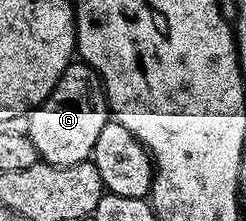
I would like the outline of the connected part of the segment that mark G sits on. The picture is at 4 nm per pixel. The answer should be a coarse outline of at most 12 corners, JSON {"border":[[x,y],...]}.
{"border":[[74,61],[28,112],[38,160],[92,156],[111,112],[99,76]]}

